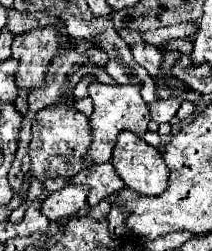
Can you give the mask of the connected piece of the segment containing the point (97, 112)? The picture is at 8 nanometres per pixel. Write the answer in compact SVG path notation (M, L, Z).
M92 84L88 88L88 94L94 102L94 112L90 116L90 126L92 126L92 144L86 150L86 164L100 164L100 162L108 162L112 156L112 148L116 144L116 136L122 130L130 130L138 136L142 136L148 130L148 122L150 122L150 112L146 102L140 96L140 84L128 84L128 86L108 86L108 84Z

